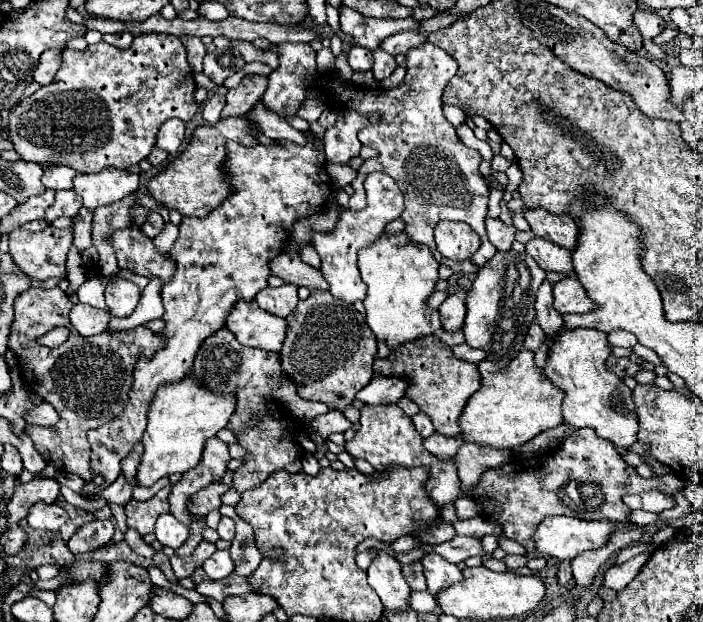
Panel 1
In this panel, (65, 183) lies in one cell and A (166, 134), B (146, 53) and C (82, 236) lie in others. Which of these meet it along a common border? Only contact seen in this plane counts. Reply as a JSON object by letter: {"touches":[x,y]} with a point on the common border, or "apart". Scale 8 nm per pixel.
{"A":"apart","B":{"touches":[68,166]},"C":"apart"}

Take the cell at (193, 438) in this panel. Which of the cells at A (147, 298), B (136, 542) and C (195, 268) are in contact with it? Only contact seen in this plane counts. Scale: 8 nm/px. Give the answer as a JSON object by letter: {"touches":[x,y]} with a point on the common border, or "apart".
{"A":"apart","B":"apart","C":{"touches":[153,399]}}

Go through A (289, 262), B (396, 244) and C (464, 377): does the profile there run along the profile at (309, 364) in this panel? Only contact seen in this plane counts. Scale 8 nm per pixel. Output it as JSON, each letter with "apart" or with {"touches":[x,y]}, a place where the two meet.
{"A":{"touches":[319,289]},"B":{"touches":[370,329]},"C":{"touches":[372,366]}}

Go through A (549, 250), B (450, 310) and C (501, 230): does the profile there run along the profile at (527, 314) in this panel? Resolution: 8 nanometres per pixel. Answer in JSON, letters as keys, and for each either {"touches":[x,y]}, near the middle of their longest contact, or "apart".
{"A":{"touches":[535,261]},"B":{"touches":[465,304]},"C":{"touches":[503,251]}}

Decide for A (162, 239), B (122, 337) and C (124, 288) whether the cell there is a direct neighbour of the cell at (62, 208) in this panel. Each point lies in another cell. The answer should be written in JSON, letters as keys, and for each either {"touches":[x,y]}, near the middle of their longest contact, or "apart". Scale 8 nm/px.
{"A":"apart","B":"apart","C":"apart"}

